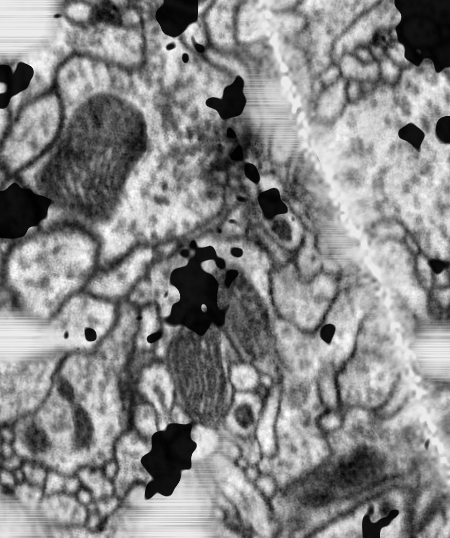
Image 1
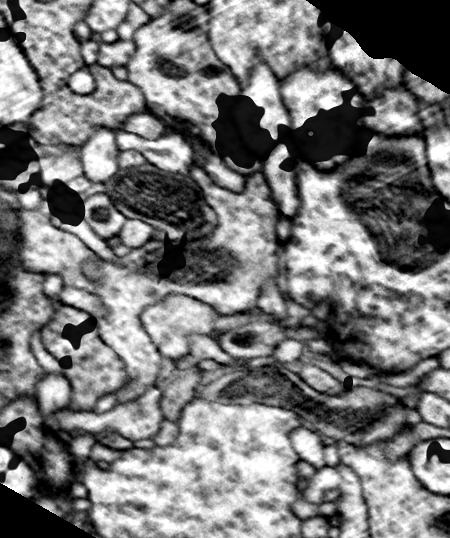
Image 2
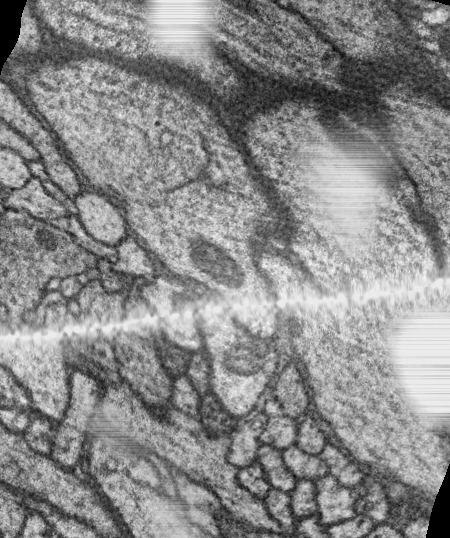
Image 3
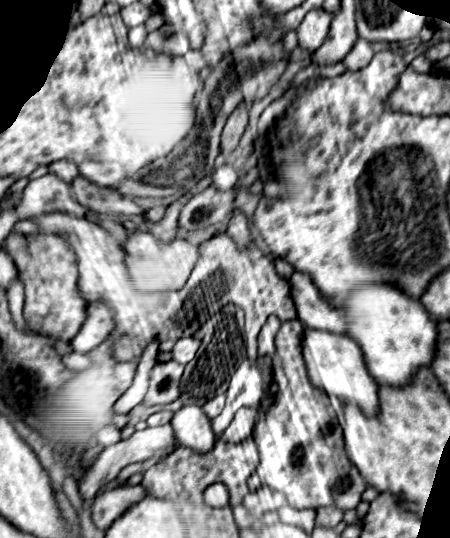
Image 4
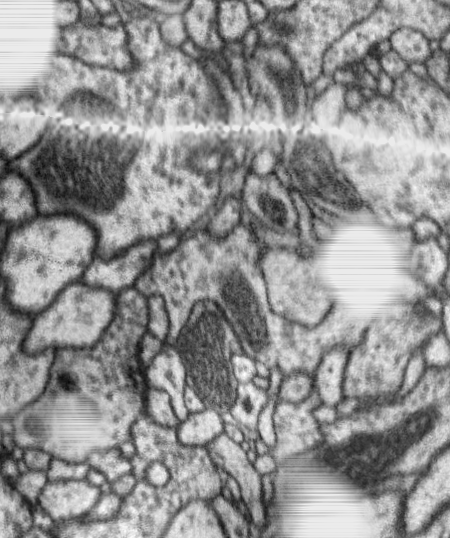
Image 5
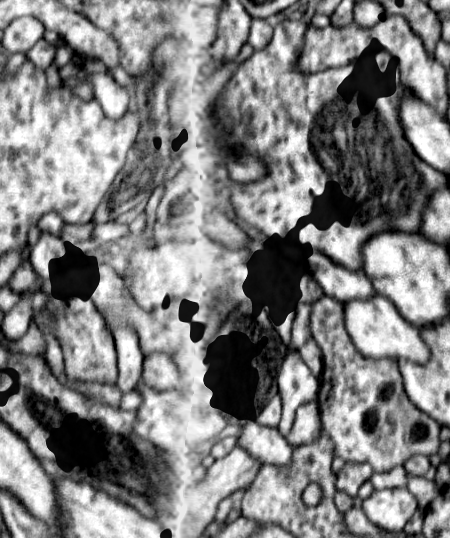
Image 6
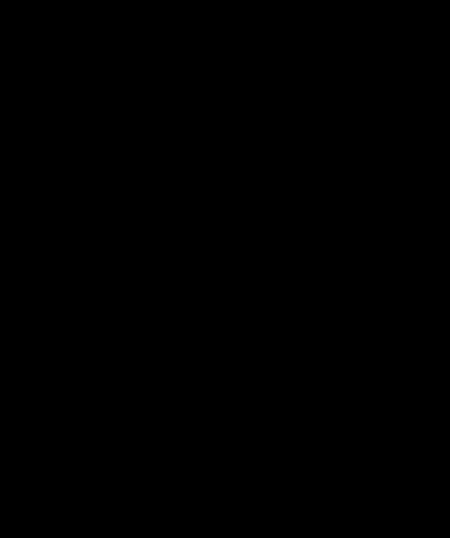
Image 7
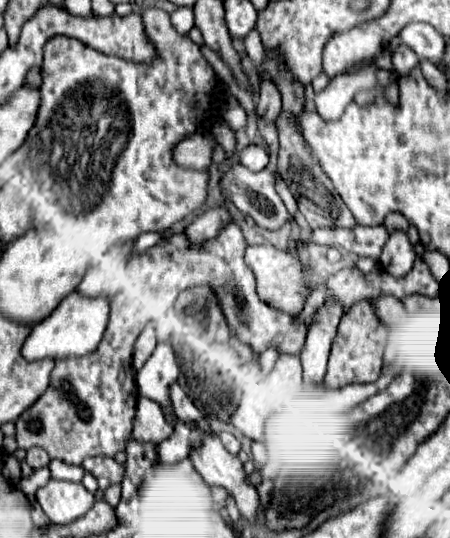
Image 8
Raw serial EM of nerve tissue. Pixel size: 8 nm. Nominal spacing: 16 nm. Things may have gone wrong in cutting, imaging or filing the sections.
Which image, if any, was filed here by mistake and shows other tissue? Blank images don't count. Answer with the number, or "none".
3

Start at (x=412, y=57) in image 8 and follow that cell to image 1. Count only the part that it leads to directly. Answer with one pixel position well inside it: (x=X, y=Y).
(x=398, y=51)

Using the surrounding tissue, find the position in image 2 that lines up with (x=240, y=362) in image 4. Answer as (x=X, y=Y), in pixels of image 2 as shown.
(x=180, y=176)

